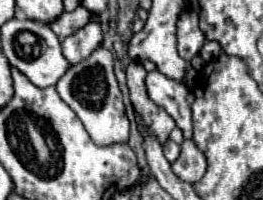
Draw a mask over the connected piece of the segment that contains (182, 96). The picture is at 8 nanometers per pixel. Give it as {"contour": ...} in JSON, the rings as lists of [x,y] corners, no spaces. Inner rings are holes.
{"contour":[[[149,71],[145,79],[149,99],[163,107],[177,123],[177,127],[183,131],[183,137],[191,137],[191,91],[173,79],[163,77],[159,71]]]}

